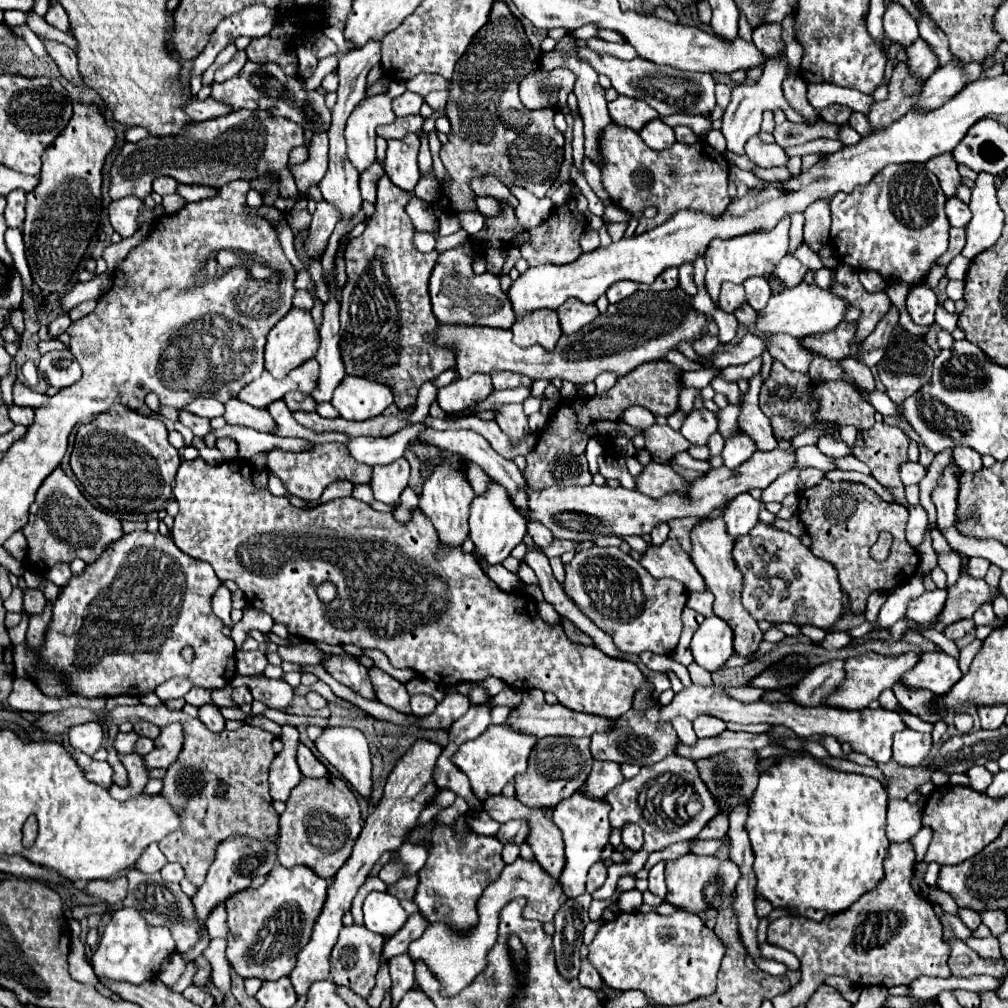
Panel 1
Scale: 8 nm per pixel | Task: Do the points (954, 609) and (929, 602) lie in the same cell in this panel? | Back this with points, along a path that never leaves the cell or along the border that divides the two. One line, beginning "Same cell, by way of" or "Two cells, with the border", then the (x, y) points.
Two cells, with the border (930, 627), (930, 625), (933, 624), (935, 620), (938, 620), (940, 618), (941, 612), (943, 612), (944, 610), (945, 600), (948, 600), (947, 589)

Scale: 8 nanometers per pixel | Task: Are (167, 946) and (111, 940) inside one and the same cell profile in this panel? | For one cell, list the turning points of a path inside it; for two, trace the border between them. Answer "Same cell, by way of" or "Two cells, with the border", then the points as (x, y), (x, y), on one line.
Same cell, by way of (141, 945), (118, 938)

